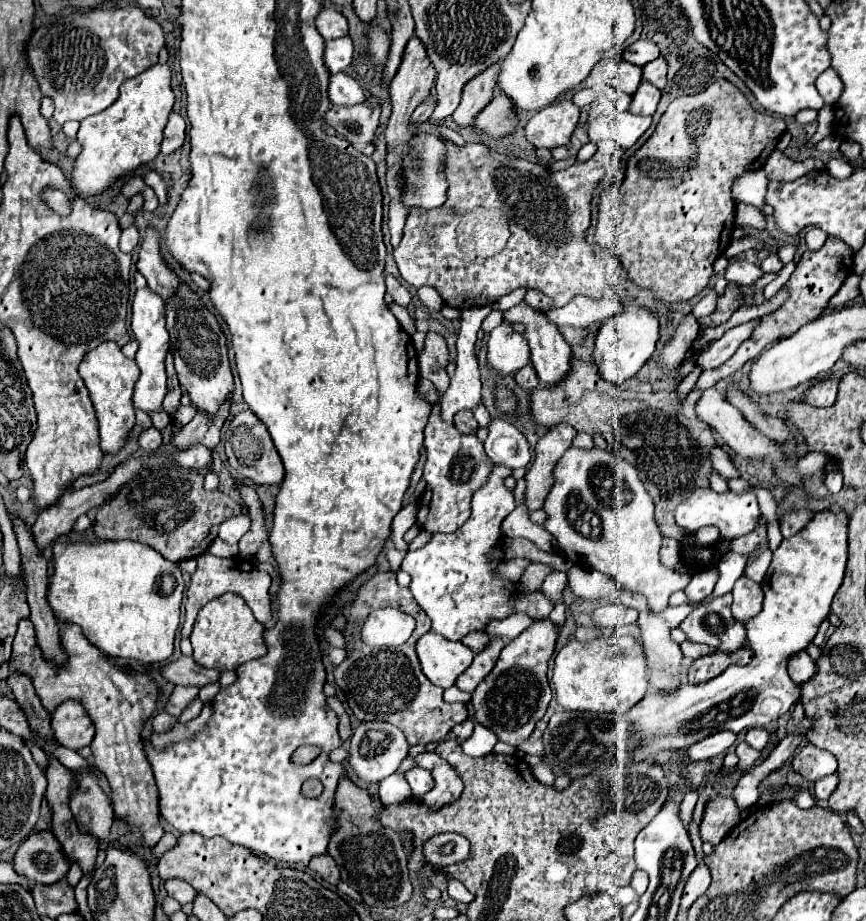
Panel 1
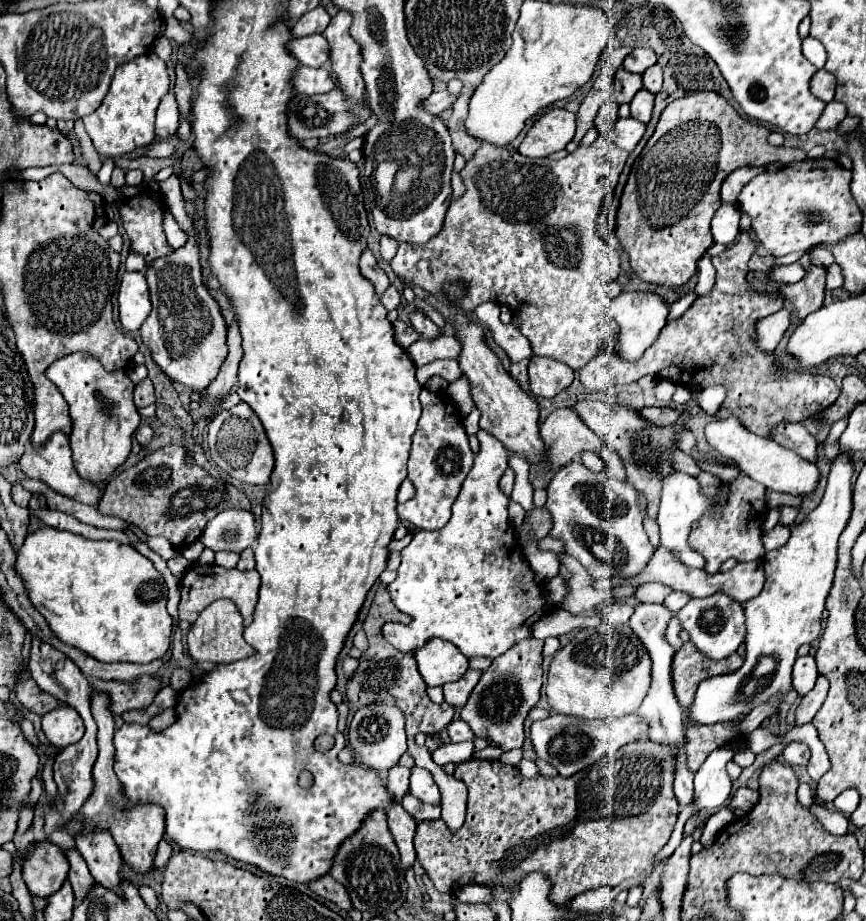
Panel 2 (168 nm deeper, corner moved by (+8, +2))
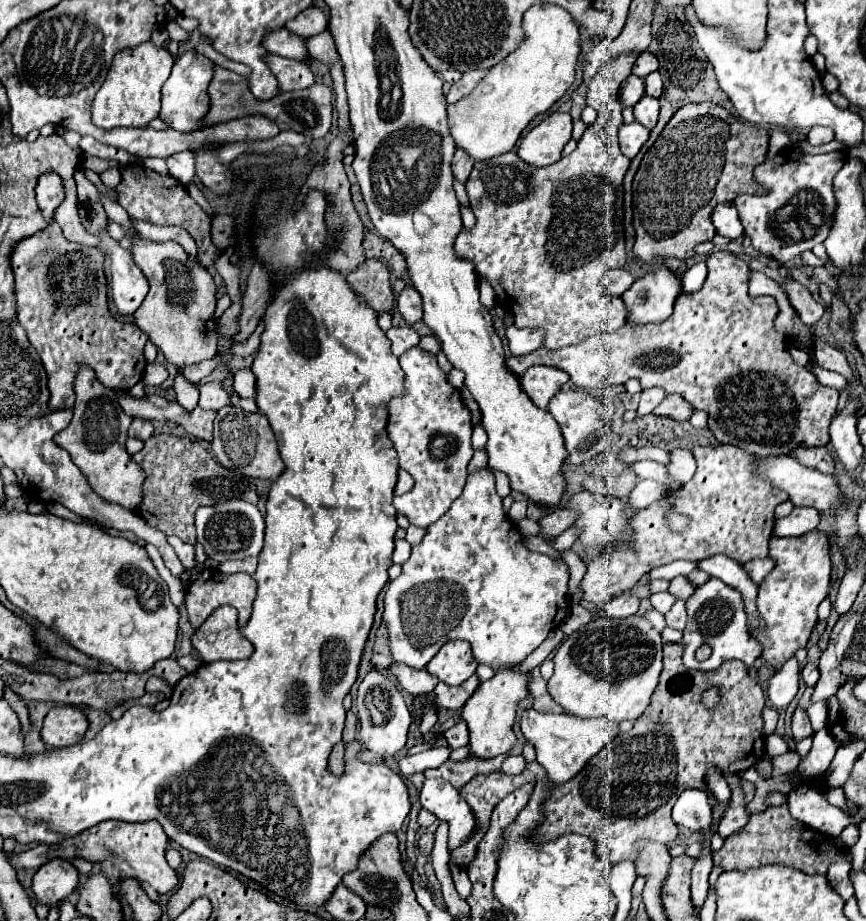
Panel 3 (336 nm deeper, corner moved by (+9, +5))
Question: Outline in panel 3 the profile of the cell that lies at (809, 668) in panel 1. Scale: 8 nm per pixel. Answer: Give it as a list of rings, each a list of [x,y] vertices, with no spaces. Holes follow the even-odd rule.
[[[806,664],[802,668],[802,680],[806,682],[806,686],[814,686],[820,678],[820,672],[818,672],[818,666],[816,664]]]

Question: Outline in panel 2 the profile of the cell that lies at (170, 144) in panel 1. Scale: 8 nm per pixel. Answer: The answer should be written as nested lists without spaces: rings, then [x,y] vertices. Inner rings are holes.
[[[165,95],[157,107],[157,121],[155,121],[155,135],[157,139],[169,139],[175,135],[179,123],[179,109],[175,95]]]

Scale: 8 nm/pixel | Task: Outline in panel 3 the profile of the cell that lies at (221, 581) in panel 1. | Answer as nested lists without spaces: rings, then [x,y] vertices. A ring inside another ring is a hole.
[[[206,568],[200,572],[198,580],[192,582],[192,586],[186,592],[186,608],[190,614],[190,622],[194,628],[202,626],[206,622],[208,616],[212,616],[212,612],[224,604],[234,606],[238,610],[238,626],[244,628],[250,614],[252,614],[252,602],[256,598],[256,580],[250,574],[232,574],[232,576],[222,576],[218,574],[218,570]]]

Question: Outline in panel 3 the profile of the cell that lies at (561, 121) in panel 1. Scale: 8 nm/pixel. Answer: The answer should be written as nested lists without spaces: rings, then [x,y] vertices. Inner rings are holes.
[[[554,112],[534,126],[520,142],[518,156],[530,166],[550,166],[560,160],[564,144],[570,140],[572,118],[570,114]]]

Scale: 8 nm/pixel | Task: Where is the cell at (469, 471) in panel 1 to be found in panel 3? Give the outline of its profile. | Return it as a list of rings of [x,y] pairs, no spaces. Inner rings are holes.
[[[412,346],[400,356],[400,366],[406,374],[404,394],[392,398],[390,404],[388,404],[386,432],[388,432],[388,438],[392,440],[392,444],[398,452],[400,468],[404,468],[414,478],[414,488],[408,494],[394,496],[394,508],[400,514],[404,514],[410,520],[410,524],[426,528],[432,522],[436,522],[440,516],[444,516],[448,512],[448,508],[452,506],[452,502],[464,490],[464,484],[466,484],[466,478],[468,478],[466,466],[468,466],[468,462],[474,454],[472,446],[470,446],[472,422],[470,422],[470,410],[462,402],[460,392],[448,382],[446,372],[440,370],[440,366],[436,362],[436,354],[426,352],[420,346]]]

